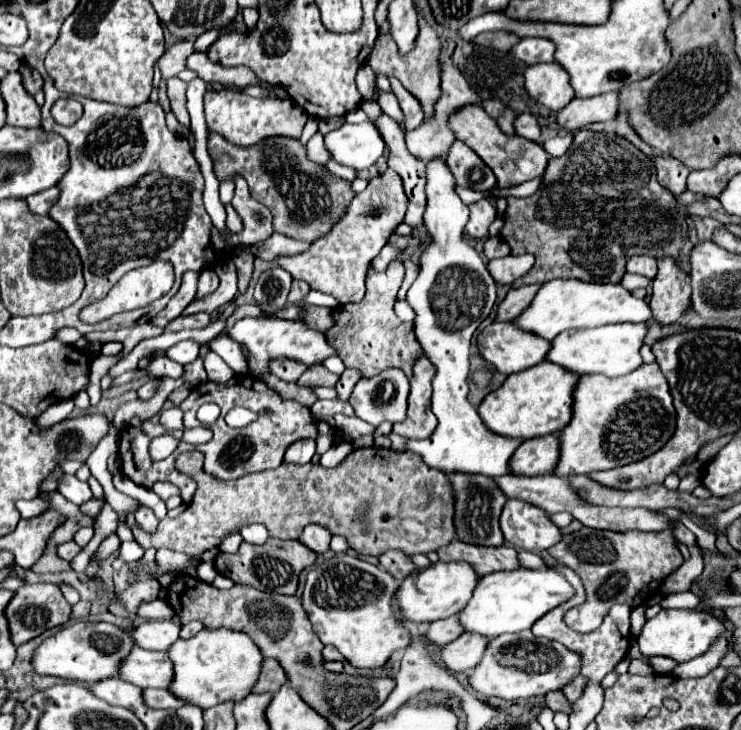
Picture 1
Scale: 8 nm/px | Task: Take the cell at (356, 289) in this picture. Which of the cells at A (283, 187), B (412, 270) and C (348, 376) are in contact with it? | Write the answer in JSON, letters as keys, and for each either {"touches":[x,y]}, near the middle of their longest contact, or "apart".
{"A":{"touches":[335,221]},"B":"apart","C":"apart"}

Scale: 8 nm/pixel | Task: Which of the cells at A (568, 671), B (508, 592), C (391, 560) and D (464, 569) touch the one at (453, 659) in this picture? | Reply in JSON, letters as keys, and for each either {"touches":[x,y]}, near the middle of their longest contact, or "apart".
{"A":{"touches":[482,657]},"B":{"touches":[479,634]},"C":"apart","D":"apart"}

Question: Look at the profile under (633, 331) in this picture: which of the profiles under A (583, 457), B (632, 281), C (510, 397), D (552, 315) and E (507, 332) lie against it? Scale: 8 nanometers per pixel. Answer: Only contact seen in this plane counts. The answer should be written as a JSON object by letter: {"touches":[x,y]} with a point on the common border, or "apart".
{"A":{"touches":[612,376]},"B":"apart","C":{"touches":[563,366]},"D":{"touches":[600,326]},"E":{"touches":[548,352]}}

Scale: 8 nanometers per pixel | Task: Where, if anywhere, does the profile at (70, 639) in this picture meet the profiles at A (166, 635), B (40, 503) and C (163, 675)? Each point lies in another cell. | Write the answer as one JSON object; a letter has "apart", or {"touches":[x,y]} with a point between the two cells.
{"A":{"touches":[133,638]},"B":"apart","C":{"touches":[123,660]}}

